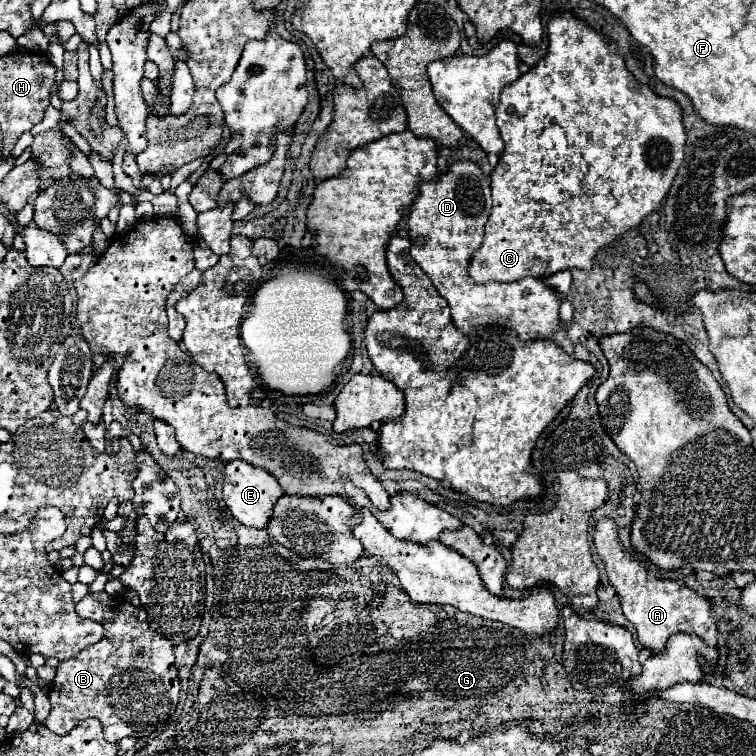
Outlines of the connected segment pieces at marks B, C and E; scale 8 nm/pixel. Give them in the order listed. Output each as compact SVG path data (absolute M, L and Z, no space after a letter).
M106 592L88 594L82 600L82 604L80 602L76 604L76 610L82 618L102 622L107 636L100 642L92 644L90 648L84 648L76 658L58 664L56 678L50 686L52 710L44 720L44 726L62 736L68 734L68 730L74 728L78 722L86 718L98 718L104 724L104 738L108 742L118 742L126 736L134 736L134 738L148 736L158 722L168 720L168 716L174 712L178 704L180 680L178 680L178 670L174 664L174 648L170 640L166 640L156 632L150 632L146 622L146 612L142 608L134 608L130 600L126 600L126 596L110 596Z
M562 14L552 18L548 24L548 40L550 48L548 54L526 74L522 74L516 82L506 86L500 96L500 104L496 108L496 124L500 128L500 136L506 144L504 154L498 160L498 166L492 172L492 214L486 222L486 234L482 246L474 252L470 260L470 276L476 284L486 282L514 282L524 276L536 276L536 278L548 278L560 270L572 270L572 268L592 268L594 256L600 252L600 248L610 246L616 238L620 238L624 232L638 228L646 216L652 212L658 212L662 206L662 200L666 198L670 184L684 160L684 146L686 146L686 128L682 122L682 108L672 98L662 98L654 94L648 86L634 80L634 76L626 70L624 58L616 54L614 44L608 44L602 34L594 32L580 20L576 20L572 14Z
M244 460L226 462L226 468L224 468L224 502L226 502L228 510L232 512L232 516L238 522L242 522L244 526L264 528L272 516L272 508L274 508L276 500L282 494L284 494L284 490L278 486L276 478L270 476L266 470L254 468L250 464L246 464Z

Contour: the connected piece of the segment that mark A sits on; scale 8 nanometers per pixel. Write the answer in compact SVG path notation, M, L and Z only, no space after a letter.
M600 520L594 530L594 546L600 556L600 560L606 566L606 574L610 584L616 590L616 596L620 600L624 616L636 626L638 642L652 650L654 654L662 654L666 648L666 640L670 634L686 632L696 634L702 638L708 646L718 648L718 628L710 614L710 602L696 592L692 592L688 586L682 586L674 580L658 578L654 572L644 570L640 562L636 562L630 554L626 554L618 542L616 526L612 520Z

